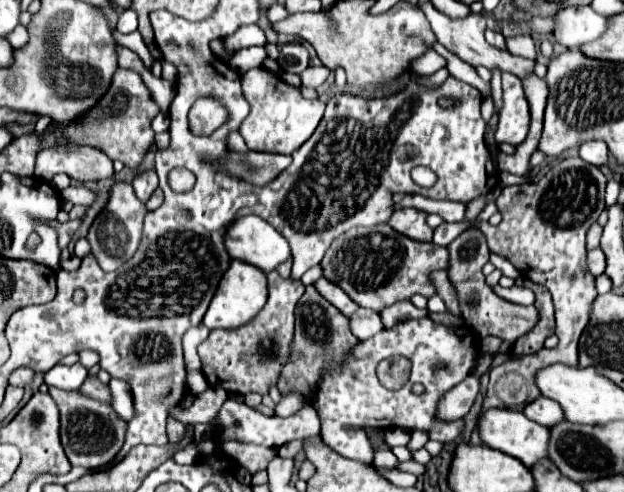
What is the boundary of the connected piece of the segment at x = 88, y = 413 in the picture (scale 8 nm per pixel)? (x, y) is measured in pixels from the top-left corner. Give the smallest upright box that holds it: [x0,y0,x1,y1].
[50,386,126,468]

